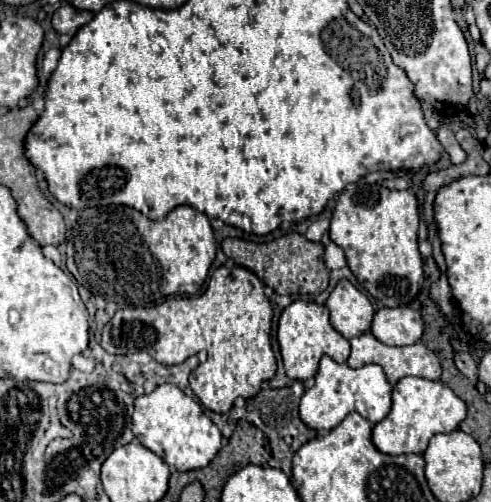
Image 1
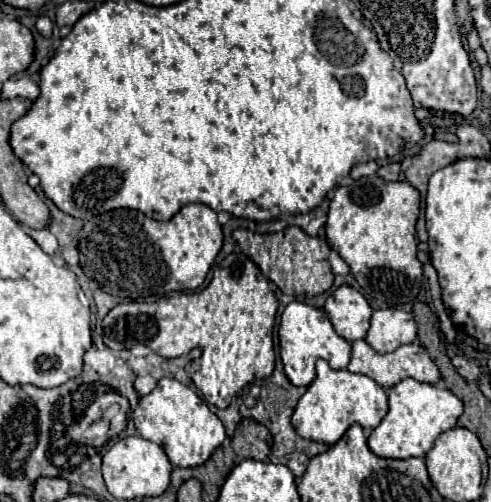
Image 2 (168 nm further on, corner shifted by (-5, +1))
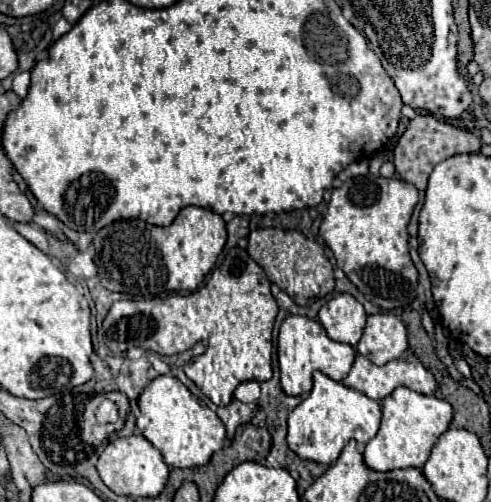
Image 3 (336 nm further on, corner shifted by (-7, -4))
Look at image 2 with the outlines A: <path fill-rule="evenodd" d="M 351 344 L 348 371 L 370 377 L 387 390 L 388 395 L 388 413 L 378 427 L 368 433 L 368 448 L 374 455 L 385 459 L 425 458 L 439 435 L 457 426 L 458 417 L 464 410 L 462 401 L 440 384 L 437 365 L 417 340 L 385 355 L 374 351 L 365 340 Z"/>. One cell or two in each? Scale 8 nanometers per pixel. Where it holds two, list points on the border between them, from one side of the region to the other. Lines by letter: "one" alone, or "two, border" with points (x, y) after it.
A: two, border (440, 384), (422, 382), (407, 377), (386, 389)

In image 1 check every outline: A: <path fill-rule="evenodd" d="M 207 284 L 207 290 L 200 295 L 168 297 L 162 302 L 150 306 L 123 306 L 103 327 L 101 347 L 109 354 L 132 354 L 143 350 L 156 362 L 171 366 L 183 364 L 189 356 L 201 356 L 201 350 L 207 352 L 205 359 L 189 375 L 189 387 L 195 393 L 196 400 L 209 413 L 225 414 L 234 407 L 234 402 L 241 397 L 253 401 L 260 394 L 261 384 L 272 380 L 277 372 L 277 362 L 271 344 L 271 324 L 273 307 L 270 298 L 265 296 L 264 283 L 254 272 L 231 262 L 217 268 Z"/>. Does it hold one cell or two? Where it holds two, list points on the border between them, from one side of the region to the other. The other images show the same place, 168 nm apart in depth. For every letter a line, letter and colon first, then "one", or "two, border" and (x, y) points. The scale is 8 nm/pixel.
A: one

